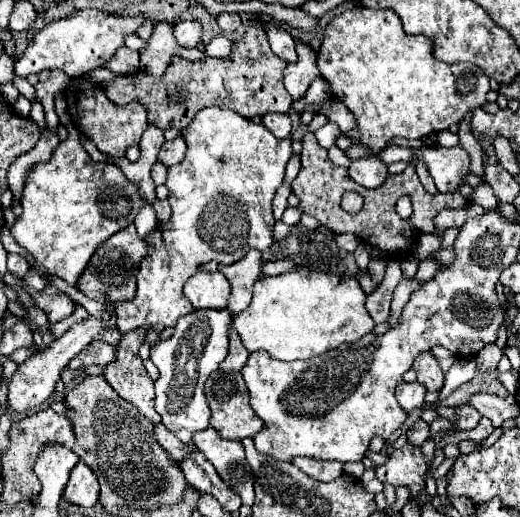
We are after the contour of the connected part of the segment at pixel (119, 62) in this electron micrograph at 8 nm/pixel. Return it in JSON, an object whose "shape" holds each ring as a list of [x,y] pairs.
{"shape":[[[120,47],[114,57],[110,59],[110,63],[106,63],[108,69],[112,69],[114,73],[136,73],[140,69],[140,53],[128,49],[128,47]]]}

